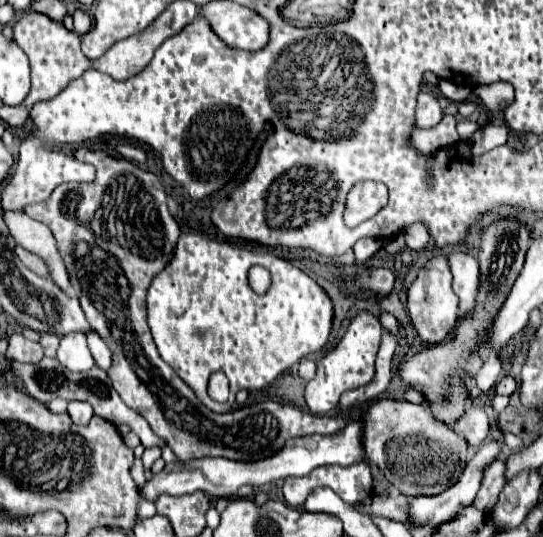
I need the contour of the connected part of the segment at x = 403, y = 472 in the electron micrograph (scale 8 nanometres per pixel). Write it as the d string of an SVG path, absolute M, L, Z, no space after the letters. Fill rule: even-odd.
M375 399L363 413L361 423L367 459L375 463L381 473L385 473L395 489L409 497L441 493L463 473L469 451L467 441L443 423L435 421L430 409L422 404Z

